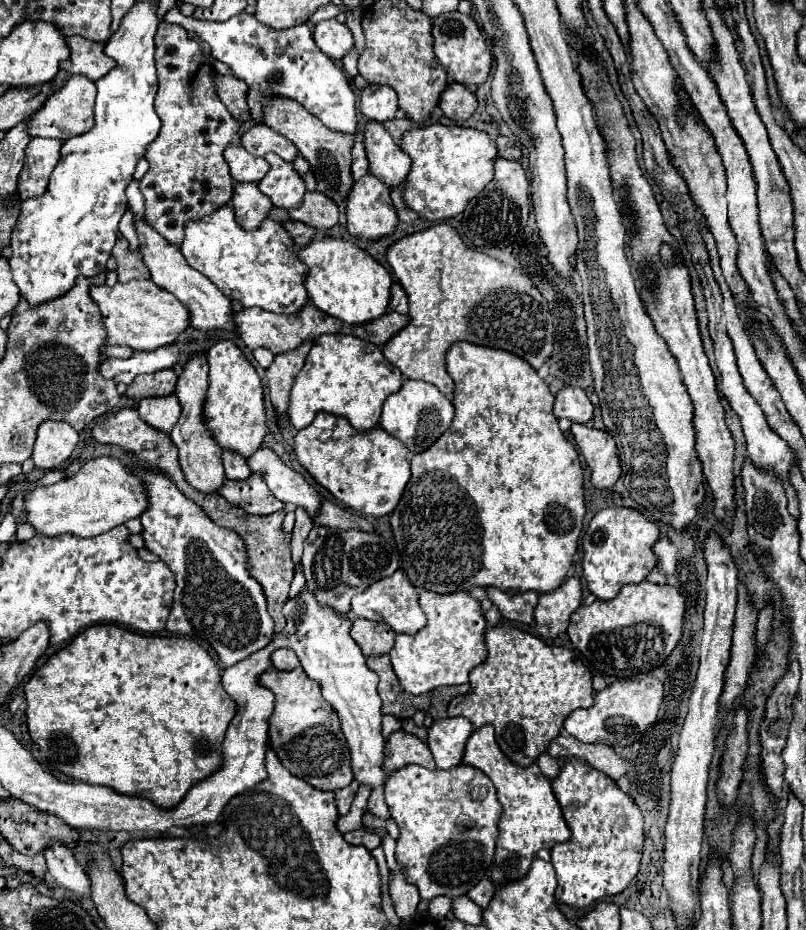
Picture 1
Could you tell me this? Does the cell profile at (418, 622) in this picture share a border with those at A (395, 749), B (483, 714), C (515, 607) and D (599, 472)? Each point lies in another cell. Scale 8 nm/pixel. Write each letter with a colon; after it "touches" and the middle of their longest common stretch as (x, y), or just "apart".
A: apart
B: apart
C: apart
D: apart

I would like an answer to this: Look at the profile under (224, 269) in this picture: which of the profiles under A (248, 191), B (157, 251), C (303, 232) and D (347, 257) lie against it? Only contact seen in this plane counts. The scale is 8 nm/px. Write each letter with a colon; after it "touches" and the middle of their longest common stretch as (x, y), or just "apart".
A: touches (240, 224)
B: touches (203, 274)
C: touches (289, 236)
D: touches (305, 273)

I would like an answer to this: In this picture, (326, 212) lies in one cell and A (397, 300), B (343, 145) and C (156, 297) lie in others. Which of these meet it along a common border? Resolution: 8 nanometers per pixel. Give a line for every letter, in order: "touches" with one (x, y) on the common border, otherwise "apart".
A: apart
B: touches (327, 196)
C: apart

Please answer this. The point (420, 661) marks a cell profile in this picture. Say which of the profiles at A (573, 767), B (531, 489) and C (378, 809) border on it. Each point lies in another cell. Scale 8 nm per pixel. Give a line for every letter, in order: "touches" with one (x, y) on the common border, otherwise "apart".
A: apart
B: touches (442, 593)
C: apart

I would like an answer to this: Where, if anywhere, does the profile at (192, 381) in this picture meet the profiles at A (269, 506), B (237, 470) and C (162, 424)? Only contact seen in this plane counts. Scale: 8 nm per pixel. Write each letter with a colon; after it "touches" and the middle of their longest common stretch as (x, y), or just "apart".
A: touches (222, 485)
B: touches (222, 463)
C: touches (180, 414)

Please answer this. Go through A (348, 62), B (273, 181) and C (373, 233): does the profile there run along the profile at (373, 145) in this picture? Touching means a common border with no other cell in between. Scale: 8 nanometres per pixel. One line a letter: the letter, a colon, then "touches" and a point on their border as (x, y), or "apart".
A: apart
B: apart
C: touches (380, 179)

